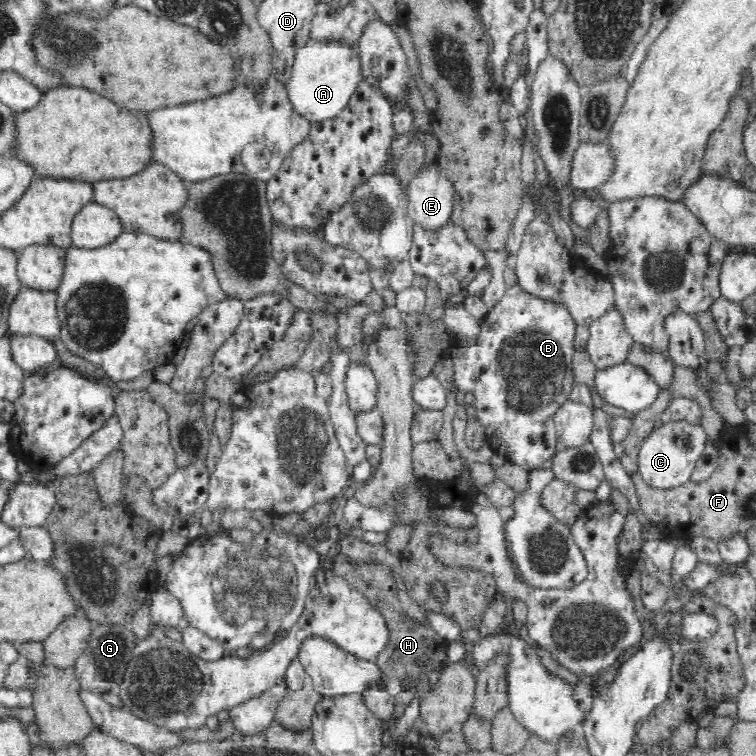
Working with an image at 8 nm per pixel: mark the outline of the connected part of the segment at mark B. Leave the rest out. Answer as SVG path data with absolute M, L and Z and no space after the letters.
M517 285L508 287L505 296L494 306L484 318L482 324L482 334L478 336L478 344L466 347L458 347L451 349L451 359L454 366L454 382L460 391L472 392L476 400L472 403L475 407L477 417L485 430L485 440L492 448L494 453L500 454L506 458L507 462L514 463L527 471L537 468L543 468L549 464L552 456L558 451L559 445L555 435L555 424L553 421L557 410L570 399L572 392L572 384L575 382L573 374L572 360L575 353L574 336L576 336L576 321L572 317L572 313L566 304L560 301L547 301L531 294L526 294L519 289Z

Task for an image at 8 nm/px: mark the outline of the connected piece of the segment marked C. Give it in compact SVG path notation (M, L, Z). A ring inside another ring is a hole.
M670 421L650 432L640 445L637 472L652 488L670 490L688 483L694 463L700 458L705 442L709 440L703 428L682 421Z

